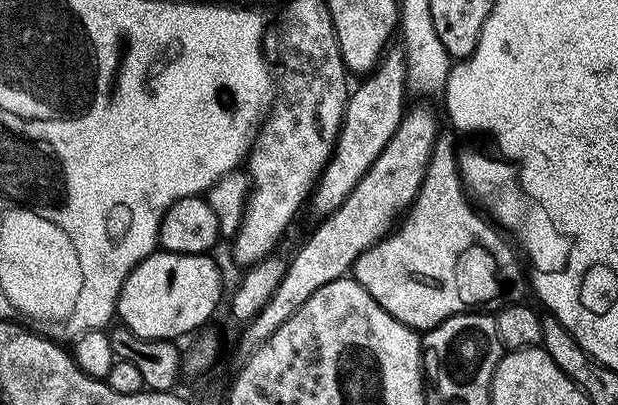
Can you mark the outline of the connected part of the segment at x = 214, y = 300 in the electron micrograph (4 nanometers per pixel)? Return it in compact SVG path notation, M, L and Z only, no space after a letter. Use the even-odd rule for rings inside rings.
M154 251L130 271L117 300L116 316L124 328L143 339L171 341L197 329L221 301L221 269L204 253Z

